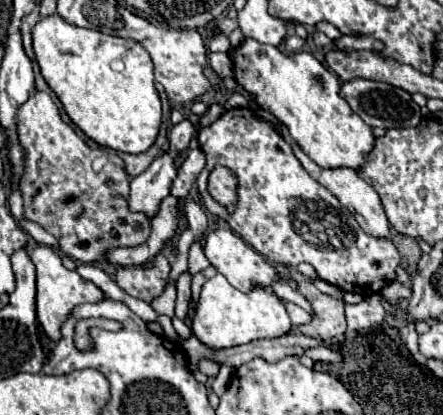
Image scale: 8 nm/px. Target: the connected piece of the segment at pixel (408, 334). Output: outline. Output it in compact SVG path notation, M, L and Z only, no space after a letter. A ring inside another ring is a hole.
M408 323L406 327L400 330L401 337L407 347L409 352L413 357L415 357L415 361L419 361L419 363L425 363L427 359L419 353L418 349L418 333L415 329L415 325L413 323Z

